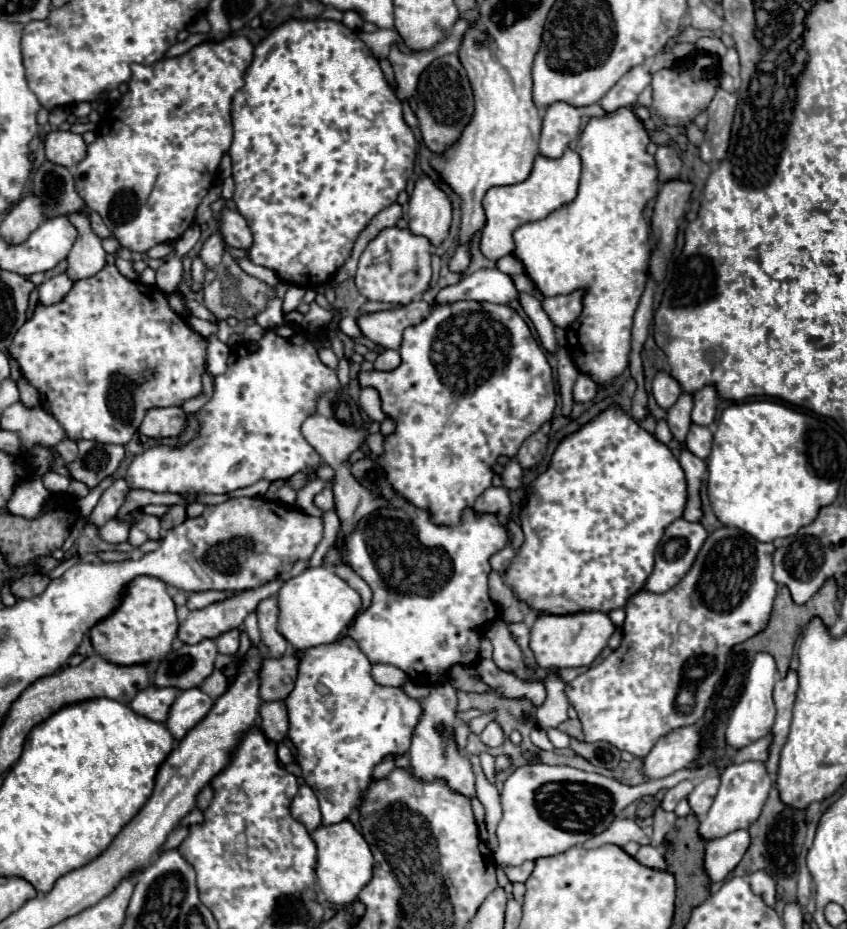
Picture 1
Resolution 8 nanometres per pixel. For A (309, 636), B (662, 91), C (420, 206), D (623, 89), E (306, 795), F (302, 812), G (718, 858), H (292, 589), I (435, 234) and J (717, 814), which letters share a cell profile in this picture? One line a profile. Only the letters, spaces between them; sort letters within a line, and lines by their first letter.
A H
B
C I
D
E F
G
J

